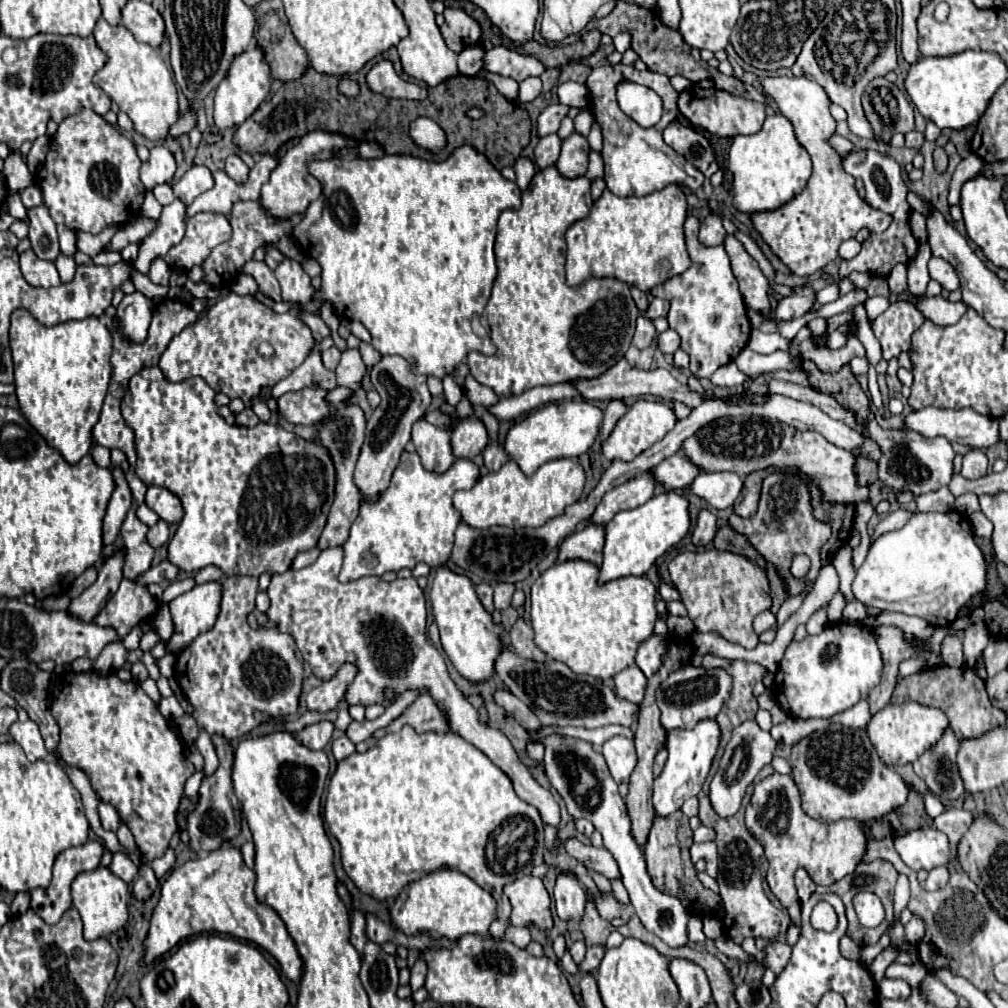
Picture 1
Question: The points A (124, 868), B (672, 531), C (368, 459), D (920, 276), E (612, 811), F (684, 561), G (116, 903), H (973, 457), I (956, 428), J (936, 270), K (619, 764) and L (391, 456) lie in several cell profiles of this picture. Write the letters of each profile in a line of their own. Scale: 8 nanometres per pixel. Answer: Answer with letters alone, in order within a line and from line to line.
A
B
C L
D
E
F
G
H
I
J
K

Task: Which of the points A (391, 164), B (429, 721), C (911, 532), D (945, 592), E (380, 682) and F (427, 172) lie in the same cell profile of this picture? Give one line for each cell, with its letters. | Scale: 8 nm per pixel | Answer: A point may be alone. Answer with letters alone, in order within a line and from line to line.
A F
B
C D
E

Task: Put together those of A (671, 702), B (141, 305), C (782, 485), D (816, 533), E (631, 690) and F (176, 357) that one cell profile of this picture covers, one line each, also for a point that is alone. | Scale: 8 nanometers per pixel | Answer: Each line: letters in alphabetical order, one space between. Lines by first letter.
A
B
C D
E
F

